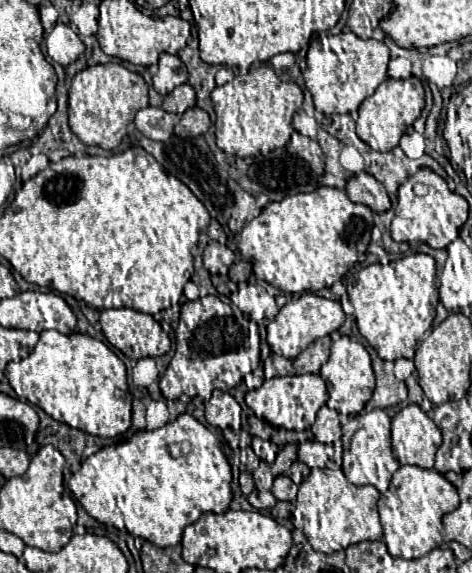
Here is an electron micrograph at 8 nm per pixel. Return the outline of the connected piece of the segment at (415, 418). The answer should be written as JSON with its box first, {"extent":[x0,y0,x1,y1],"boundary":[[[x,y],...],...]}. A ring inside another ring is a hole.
{"extent":[391,404,441,468],"boundary":[[[407,404],[391,422],[393,456],[399,464],[433,468],[435,452],[441,446],[441,432],[419,404]]]}

